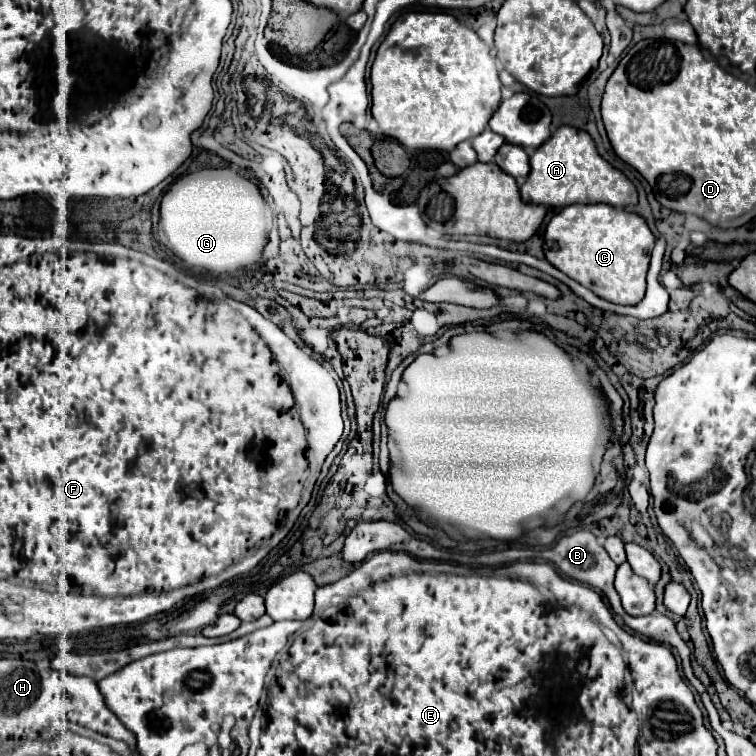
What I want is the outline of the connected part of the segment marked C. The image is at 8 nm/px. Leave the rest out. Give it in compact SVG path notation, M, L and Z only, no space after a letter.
M569 205L547 223L543 253L553 267L565 271L565 275L577 279L577 283L589 287L605 301L613 301L617 305L637 305L645 295L645 275L653 243L655 237L649 231L645 219L635 213L627 213L611 205Z

